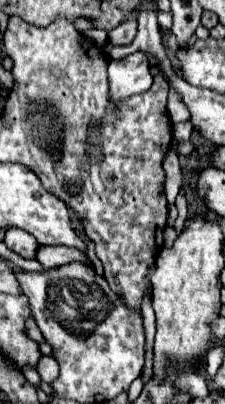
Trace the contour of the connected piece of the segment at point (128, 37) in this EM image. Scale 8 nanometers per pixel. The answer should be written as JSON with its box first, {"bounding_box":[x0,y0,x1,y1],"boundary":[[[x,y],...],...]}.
{"bounding_box":[109,16,137,44],"boundary":[[[129,16],[109,32],[109,42],[111,44],[129,44],[129,42],[133,42],[135,34],[137,34],[137,20],[135,20],[135,16]]]}

